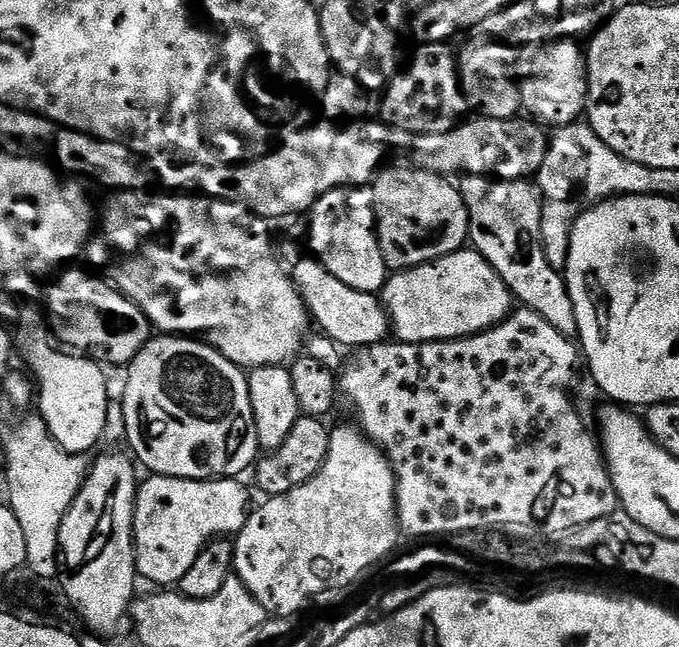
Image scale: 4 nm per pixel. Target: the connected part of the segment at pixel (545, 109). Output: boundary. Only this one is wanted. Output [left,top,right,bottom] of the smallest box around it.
[519,38,588,126]

